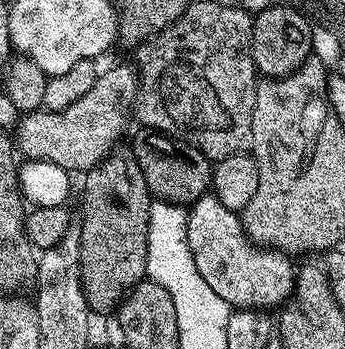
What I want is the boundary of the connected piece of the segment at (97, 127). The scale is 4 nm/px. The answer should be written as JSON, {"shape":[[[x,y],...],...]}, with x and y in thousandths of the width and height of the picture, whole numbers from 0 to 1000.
{"shape":[[[388,186],[380,189],[333,189],[325,201],[310,201],[284,215],[270,241],[270,252],[258,252],[258,264],[246,264],[246,275],[235,275],[235,287],[223,287],[214,298],[200,298],[200,309],[186,315],[113,312],[101,324],[70,324],[61,347],[49,361],[55,395],[49,384],[49,418],[78,438],[81,456],[133,458],[165,470],[183,487],[197,493],[249,493],[284,464],[296,464],[336,427],[333,418],[345,407],[345,393],[368,372],[368,347],[386,338],[394,284],[403,275],[403,218]]]}

